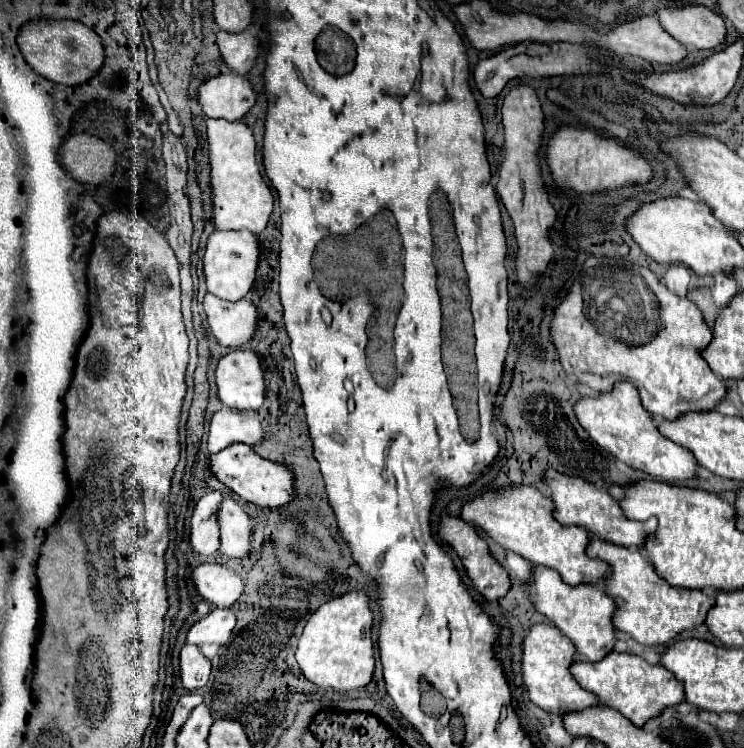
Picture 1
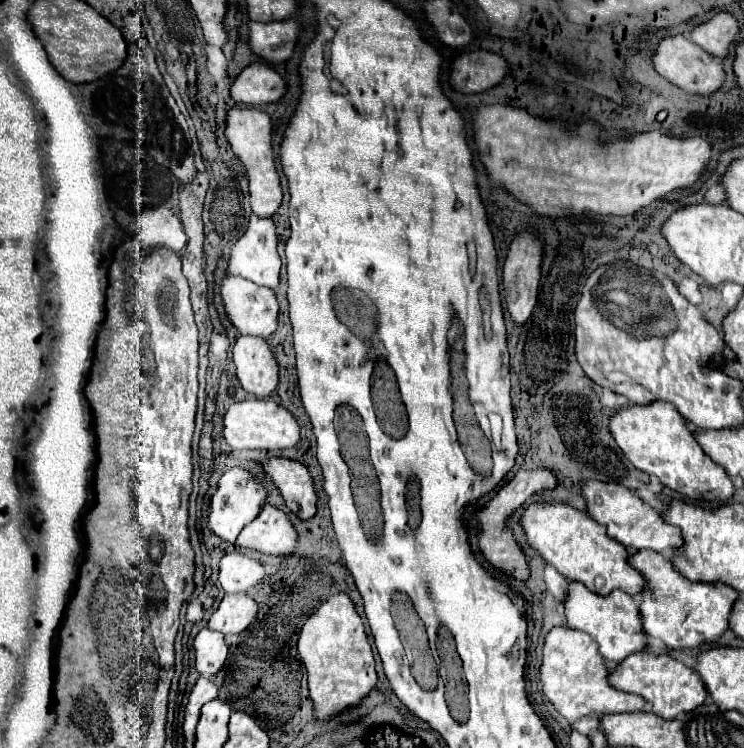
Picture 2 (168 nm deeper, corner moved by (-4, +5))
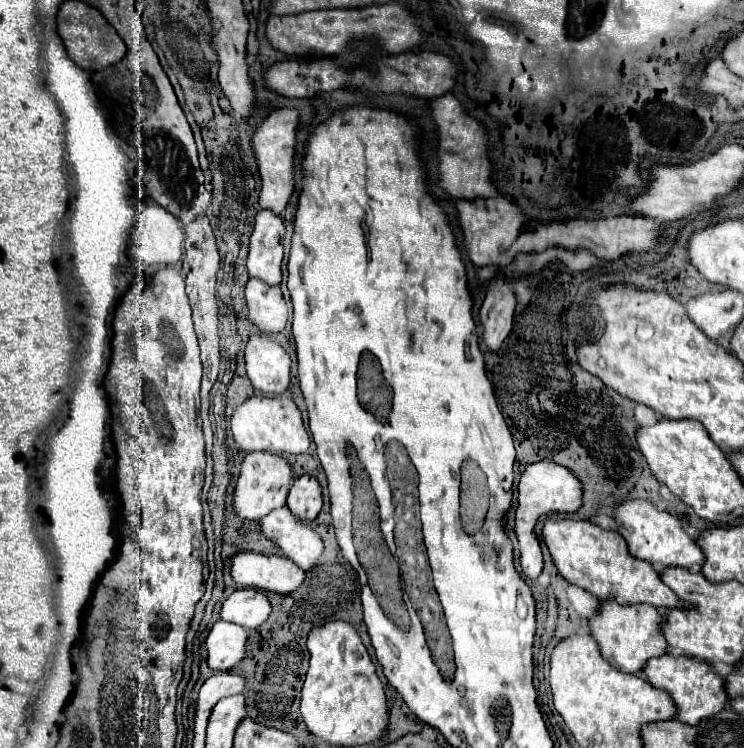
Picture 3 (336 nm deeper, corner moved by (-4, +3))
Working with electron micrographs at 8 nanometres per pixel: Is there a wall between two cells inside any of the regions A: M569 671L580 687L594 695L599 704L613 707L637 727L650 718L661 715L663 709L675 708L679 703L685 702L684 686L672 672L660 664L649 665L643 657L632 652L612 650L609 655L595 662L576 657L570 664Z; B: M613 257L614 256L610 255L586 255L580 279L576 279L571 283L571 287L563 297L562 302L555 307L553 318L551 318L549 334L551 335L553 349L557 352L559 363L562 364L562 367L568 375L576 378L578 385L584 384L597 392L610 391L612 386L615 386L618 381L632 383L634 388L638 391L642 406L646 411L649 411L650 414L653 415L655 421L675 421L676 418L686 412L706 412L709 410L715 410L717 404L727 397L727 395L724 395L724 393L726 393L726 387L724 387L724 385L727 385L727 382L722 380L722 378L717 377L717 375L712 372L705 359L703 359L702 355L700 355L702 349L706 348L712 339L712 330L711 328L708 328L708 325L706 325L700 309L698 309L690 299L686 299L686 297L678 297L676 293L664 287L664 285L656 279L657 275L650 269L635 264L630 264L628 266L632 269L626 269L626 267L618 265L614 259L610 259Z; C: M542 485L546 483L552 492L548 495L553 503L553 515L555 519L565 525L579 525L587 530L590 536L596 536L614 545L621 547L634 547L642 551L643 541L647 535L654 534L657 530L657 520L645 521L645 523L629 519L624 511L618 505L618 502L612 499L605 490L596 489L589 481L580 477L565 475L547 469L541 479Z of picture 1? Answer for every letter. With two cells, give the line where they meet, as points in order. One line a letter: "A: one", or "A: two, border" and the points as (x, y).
A: one
B: one
C: one

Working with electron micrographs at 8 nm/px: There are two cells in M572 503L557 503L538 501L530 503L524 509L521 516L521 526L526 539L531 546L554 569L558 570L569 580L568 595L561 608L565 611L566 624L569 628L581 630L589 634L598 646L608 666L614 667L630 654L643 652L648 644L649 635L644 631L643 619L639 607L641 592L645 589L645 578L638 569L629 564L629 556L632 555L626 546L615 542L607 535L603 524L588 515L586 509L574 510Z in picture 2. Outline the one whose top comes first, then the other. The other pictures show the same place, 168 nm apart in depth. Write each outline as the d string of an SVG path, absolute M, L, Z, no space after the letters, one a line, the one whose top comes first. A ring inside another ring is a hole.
M538 501L530 503L521 516L521 526L531 546L554 569L571 582L580 582L594 594L608 595L613 590L623 590L640 597L645 589L645 578L629 564L632 555L626 546L607 535L603 524L588 515L586 509L574 510L572 503Z
M569 581L568 595L561 608L565 611L566 624L569 628L589 634L598 646L608 666L614 667L630 654L643 652L648 644L649 635L644 631L643 619L638 597L631 596L617 589L608 595L594 594L580 582Z

